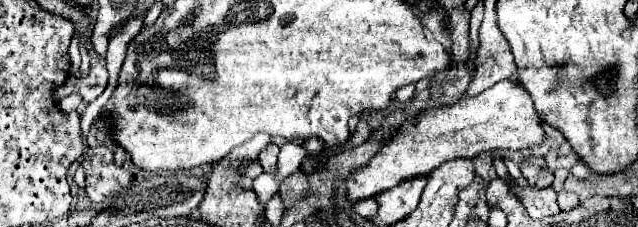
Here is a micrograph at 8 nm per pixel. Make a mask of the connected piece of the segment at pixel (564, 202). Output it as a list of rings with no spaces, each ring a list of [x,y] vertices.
[[[561,190],[561,192],[557,194],[557,204],[559,204],[561,210],[571,210],[571,208],[575,208],[575,206],[579,204],[579,200],[577,200],[577,194]]]

